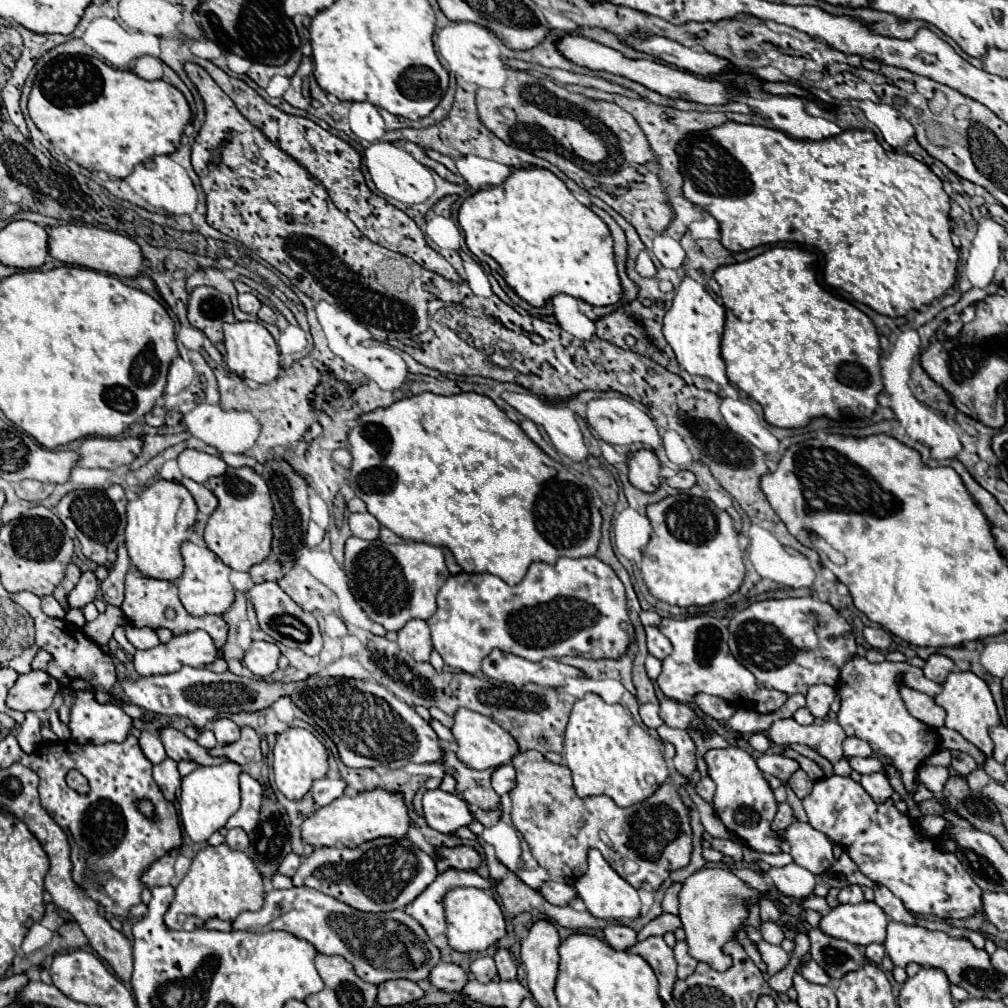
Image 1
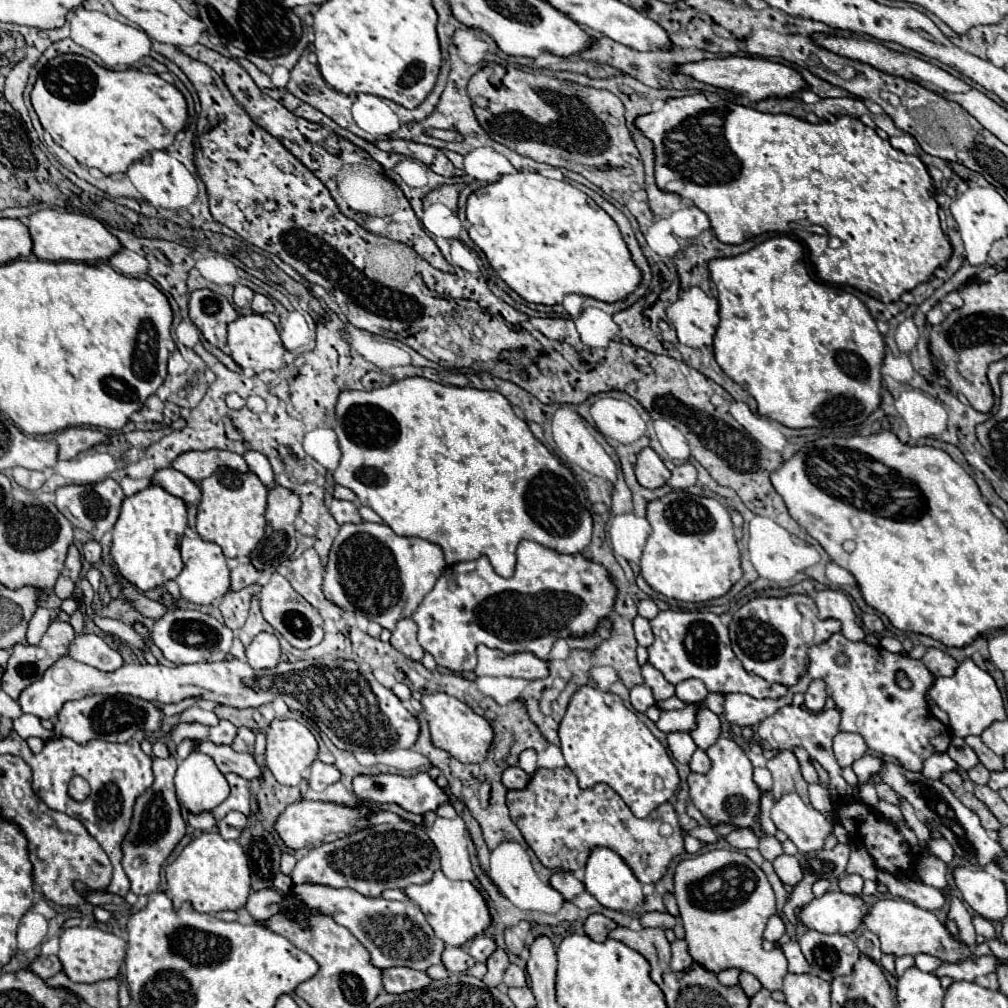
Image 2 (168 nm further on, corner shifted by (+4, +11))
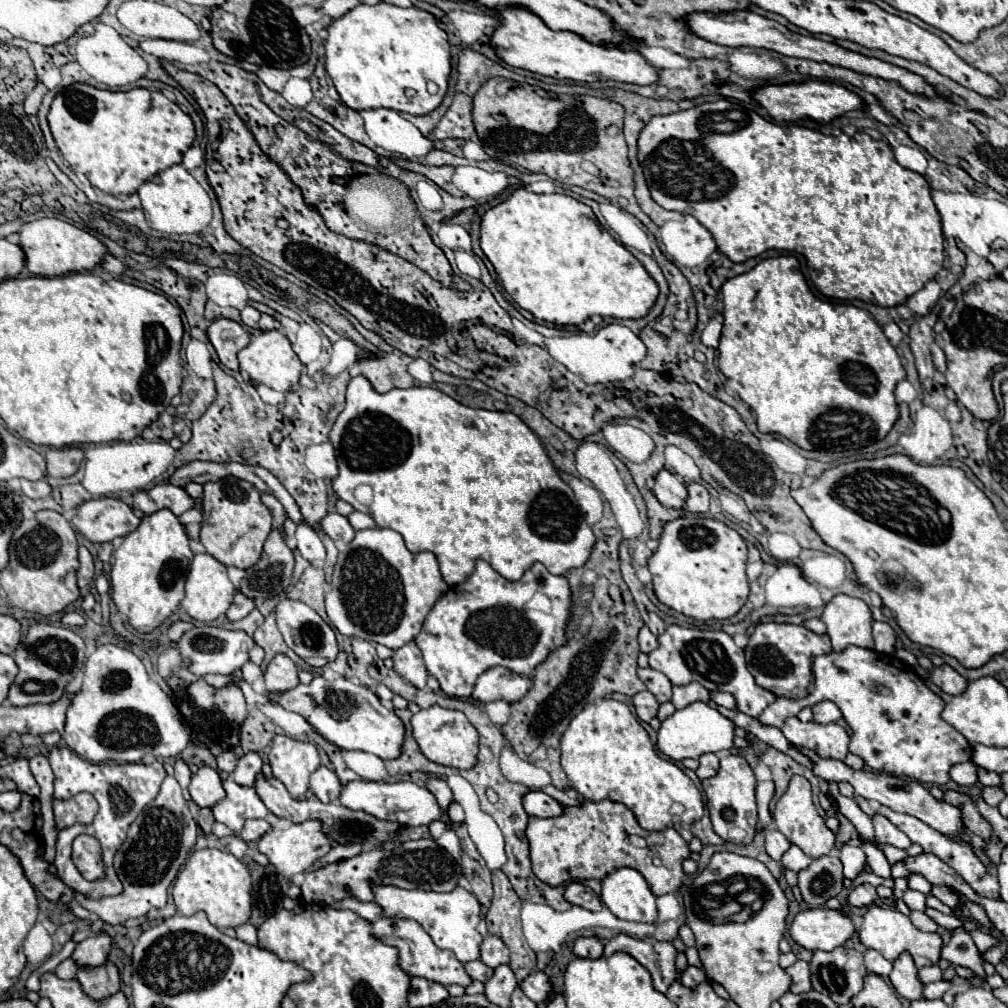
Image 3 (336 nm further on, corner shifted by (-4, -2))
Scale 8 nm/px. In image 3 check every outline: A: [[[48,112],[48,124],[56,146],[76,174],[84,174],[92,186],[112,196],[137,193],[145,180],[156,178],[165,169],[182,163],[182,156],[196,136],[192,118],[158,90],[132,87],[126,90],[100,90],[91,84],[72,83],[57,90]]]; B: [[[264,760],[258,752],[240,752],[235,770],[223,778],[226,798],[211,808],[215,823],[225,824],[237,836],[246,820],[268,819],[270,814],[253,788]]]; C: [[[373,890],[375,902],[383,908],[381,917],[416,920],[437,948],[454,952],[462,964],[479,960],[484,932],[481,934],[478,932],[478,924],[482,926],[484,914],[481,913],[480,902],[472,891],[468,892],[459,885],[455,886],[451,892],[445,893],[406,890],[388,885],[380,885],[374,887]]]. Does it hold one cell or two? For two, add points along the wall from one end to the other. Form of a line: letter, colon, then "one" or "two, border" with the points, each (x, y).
A: one
B: two, border (230, 774), (238, 783), (252, 786)
C: one

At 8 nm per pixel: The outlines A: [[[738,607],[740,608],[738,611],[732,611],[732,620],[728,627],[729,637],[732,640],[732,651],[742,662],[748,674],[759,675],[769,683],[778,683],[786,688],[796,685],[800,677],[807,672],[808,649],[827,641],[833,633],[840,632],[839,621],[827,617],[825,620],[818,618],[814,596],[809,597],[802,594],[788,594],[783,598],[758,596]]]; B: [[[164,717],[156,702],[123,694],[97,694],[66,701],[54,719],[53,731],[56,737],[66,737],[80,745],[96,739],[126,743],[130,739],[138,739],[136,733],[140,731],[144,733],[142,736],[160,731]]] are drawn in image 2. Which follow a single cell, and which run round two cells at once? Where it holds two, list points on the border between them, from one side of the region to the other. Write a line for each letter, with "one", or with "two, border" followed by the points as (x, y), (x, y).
A: one
B: one

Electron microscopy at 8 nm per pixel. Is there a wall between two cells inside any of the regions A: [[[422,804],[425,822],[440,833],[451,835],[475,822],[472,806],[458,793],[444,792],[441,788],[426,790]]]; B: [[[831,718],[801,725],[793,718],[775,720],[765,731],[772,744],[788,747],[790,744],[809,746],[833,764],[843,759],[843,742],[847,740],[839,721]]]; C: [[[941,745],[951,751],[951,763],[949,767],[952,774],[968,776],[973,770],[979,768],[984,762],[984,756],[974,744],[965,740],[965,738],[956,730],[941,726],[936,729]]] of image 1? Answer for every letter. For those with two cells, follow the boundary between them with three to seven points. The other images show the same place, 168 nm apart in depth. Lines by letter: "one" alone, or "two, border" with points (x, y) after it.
A: one
B: one
C: two, border (951, 751), (954, 749), (963, 751), (979, 765)

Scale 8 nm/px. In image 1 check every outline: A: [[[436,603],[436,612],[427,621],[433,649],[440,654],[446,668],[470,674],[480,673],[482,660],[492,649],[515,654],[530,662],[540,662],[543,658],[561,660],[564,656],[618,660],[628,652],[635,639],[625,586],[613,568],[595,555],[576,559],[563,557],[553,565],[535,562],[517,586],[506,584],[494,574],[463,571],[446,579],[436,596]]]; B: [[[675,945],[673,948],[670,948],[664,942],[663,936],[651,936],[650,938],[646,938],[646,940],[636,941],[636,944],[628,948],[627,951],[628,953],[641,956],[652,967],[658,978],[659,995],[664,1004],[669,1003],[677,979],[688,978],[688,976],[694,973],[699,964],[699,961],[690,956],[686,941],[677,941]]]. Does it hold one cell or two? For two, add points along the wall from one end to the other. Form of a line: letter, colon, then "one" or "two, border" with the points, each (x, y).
A: one
B: two, border (673, 948), (672, 953), (676, 962), (677, 978)

